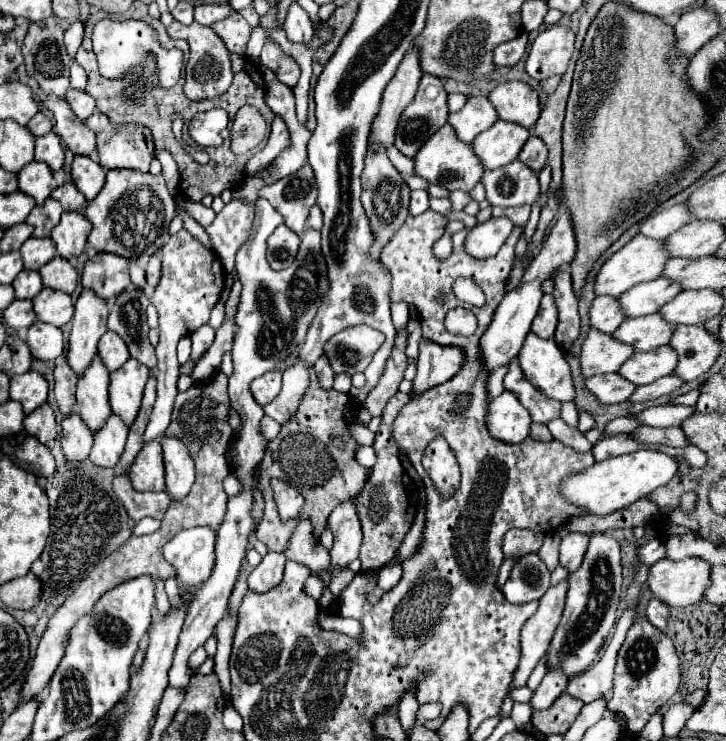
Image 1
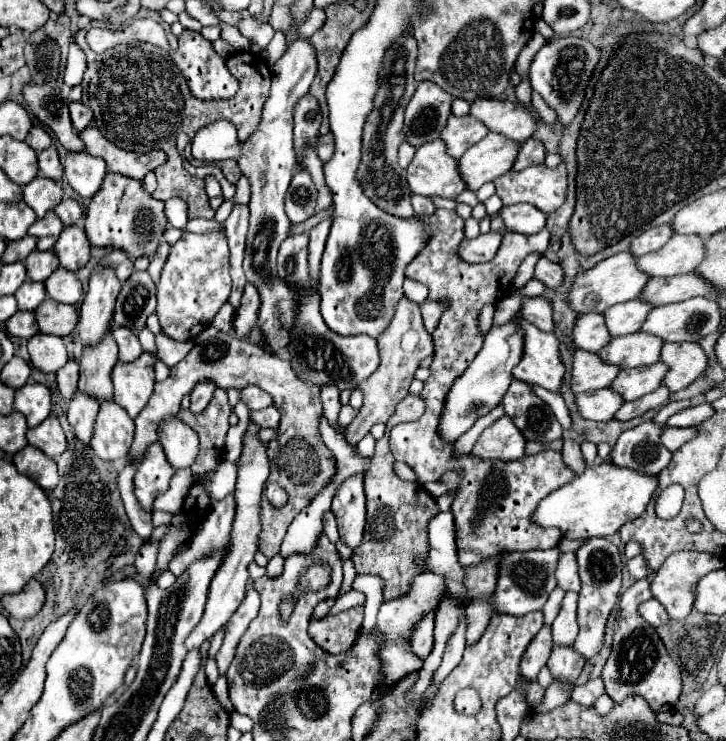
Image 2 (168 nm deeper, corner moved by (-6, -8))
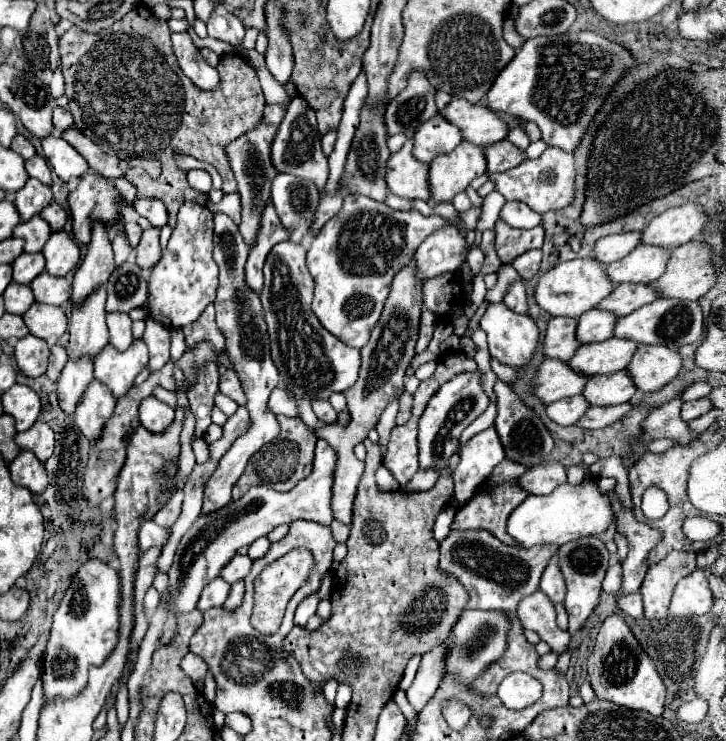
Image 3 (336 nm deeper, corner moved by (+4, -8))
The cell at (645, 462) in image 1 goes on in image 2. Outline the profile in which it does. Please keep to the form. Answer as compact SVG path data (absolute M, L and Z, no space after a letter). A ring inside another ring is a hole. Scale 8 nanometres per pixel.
M601 463L587 467L571 483L555 489L547 495L533 513L533 523L547 529L557 527L567 539L607 537L621 529L627 521L633 521L643 513L651 495L657 489L657 477L637 473L633 469Z

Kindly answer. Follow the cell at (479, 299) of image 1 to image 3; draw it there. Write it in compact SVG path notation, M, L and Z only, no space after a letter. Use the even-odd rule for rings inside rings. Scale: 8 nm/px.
M475 246L469 252L468 257L467 257L467 263L468 263L469 267L471 268L470 283L473 282L473 279L480 272L480 268L483 265L484 258L485 258L485 256L484 256L482 250L477 246Z

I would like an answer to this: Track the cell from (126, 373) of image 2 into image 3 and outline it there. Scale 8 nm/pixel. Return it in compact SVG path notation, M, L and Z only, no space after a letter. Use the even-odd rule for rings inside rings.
M143 339L133 341L133 345L125 353L107 345L95 357L95 379L107 385L111 395L119 399L127 395L127 391L133 387L135 377L143 371L147 361L149 353Z

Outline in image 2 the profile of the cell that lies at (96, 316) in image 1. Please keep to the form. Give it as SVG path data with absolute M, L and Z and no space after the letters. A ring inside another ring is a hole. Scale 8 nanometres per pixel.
M111 267L97 269L91 275L77 323L77 331L83 345L95 345L109 331L119 289L121 283Z

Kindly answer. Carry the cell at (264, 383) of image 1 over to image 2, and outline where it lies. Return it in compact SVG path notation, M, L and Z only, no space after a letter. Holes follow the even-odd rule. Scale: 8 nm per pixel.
M255 385L243 387L243 389L241 389L241 399L245 401L245 405L247 405L249 409L265 409L265 407L273 405L271 395L265 393L263 389L255 387Z

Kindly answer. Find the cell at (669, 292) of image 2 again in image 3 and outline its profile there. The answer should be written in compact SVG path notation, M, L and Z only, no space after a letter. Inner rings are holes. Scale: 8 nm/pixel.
M617 285L613 293L601 301L601 309L613 311L619 317L633 313L635 309L659 299L659 291L653 285Z

